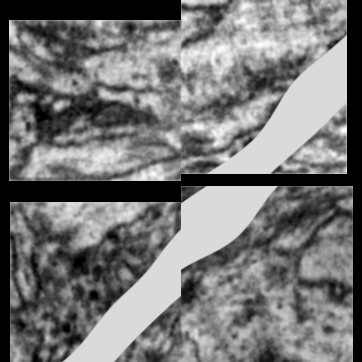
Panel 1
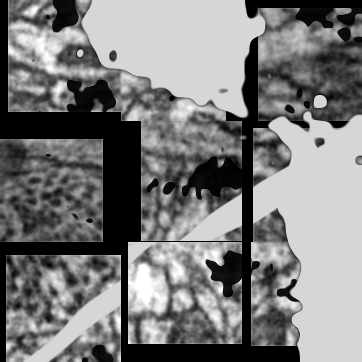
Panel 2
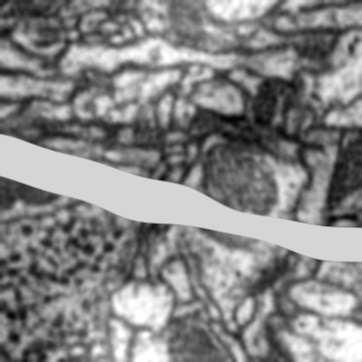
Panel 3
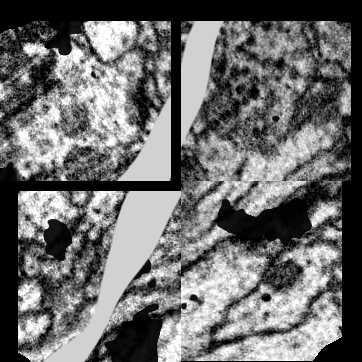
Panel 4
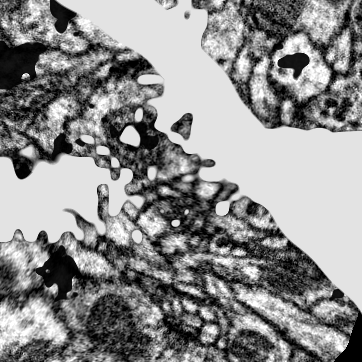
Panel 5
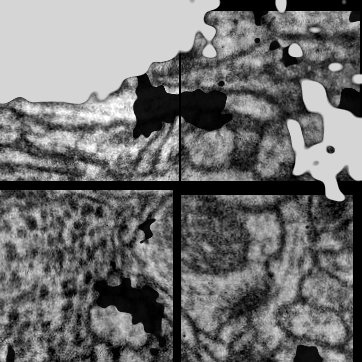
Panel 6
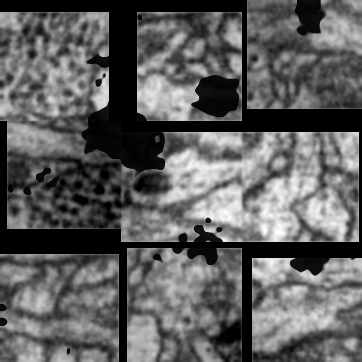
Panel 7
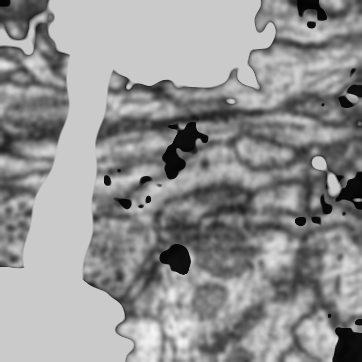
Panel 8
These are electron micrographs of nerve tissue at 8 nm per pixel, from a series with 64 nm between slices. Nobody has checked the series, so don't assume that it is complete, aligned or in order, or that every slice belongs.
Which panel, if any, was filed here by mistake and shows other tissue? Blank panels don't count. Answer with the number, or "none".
none

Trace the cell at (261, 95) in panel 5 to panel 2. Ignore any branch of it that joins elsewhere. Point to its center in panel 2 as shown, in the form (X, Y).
(207, 300)

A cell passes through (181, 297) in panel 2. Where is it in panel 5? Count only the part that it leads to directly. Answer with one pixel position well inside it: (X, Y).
(260, 38)

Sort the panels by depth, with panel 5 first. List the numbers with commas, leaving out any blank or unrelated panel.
5, 3, 6, 2, 7, 8, 4, 1

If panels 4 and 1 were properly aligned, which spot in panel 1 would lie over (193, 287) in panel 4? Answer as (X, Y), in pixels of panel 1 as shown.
(225, 69)

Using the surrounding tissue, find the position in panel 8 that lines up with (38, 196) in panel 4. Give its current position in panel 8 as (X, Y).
(315, 268)

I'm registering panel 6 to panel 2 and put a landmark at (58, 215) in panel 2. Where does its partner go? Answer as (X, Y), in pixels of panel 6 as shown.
(80, 249)

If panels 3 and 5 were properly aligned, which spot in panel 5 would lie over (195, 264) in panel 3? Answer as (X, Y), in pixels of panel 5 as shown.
(240, 74)

